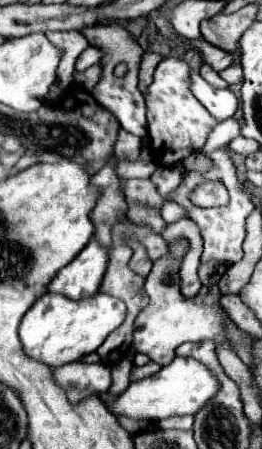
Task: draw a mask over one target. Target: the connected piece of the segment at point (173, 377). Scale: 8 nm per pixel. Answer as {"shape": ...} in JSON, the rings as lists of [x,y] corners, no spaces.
{"shape":[[[174,357],[172,363],[162,367],[156,375],[130,383],[130,387],[116,397],[108,409],[114,415],[124,415],[134,421],[160,421],[174,415],[194,415],[206,401],[218,391],[218,379],[210,373],[210,369],[196,359]]]}

